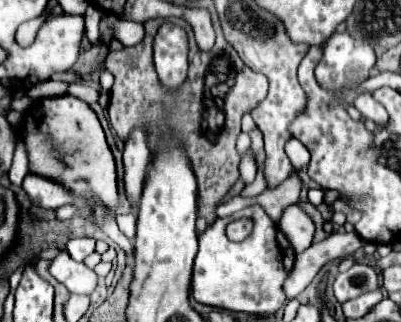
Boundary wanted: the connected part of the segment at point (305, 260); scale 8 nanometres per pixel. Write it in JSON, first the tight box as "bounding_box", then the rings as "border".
{"bounding_box":[286,233,364,300],"border":[[[332,233],[328,239],[312,243],[310,249],[296,255],[294,269],[286,281],[287,299],[291,300],[304,291],[328,261],[352,255],[360,247],[364,247],[364,241],[356,233]]]}

